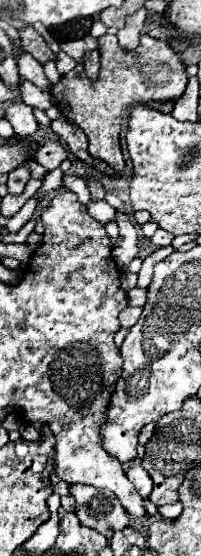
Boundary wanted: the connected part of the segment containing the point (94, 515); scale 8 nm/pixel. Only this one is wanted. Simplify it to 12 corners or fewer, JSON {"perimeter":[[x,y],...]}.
{"perimeter":[[75,484],[75,514],[107,538],[129,526],[113,492]]}

